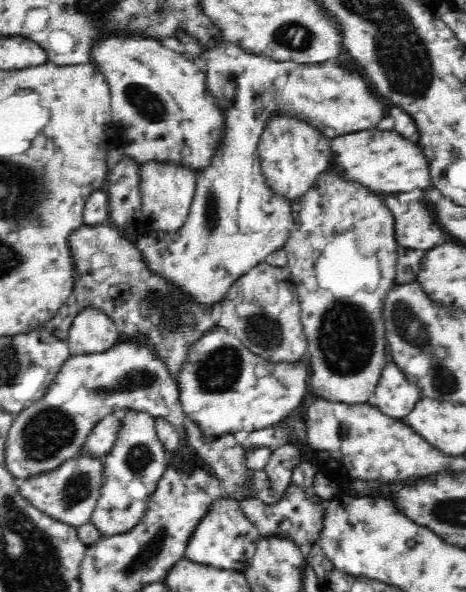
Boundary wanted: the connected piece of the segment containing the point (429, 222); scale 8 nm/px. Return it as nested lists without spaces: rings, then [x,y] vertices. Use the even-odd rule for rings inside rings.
[[[386,194],[384,202],[395,217],[398,245],[411,249],[433,249],[445,239],[445,231],[437,221],[430,199],[403,203],[397,195],[389,197]]]

